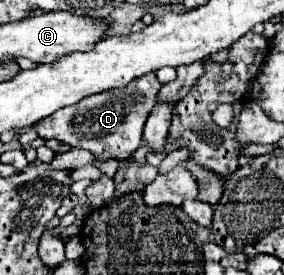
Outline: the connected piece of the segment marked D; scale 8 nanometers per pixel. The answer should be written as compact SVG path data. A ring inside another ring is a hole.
M148 73L146 77L130 81L130 85L122 89L96 93L94 97L78 101L76 105L62 107L50 117L38 121L34 129L42 139L56 139L70 147L90 151L96 157L96 161L128 161L134 155L134 151L142 145L142 129L152 107L156 105L156 95L160 87L162 83L156 79L156 73Z

